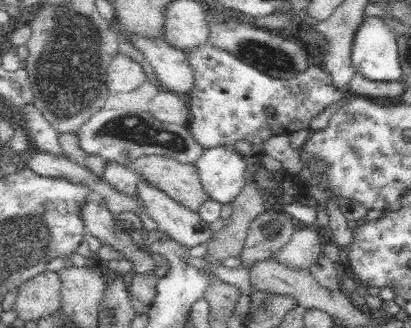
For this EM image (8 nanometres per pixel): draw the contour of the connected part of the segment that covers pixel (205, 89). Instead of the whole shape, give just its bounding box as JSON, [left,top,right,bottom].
[185,43,347,150]

